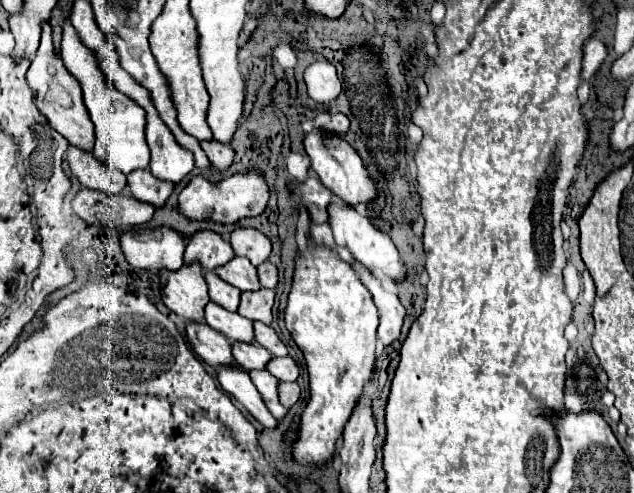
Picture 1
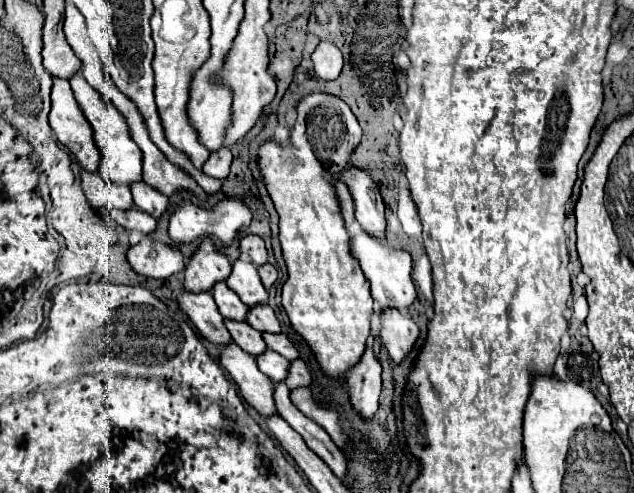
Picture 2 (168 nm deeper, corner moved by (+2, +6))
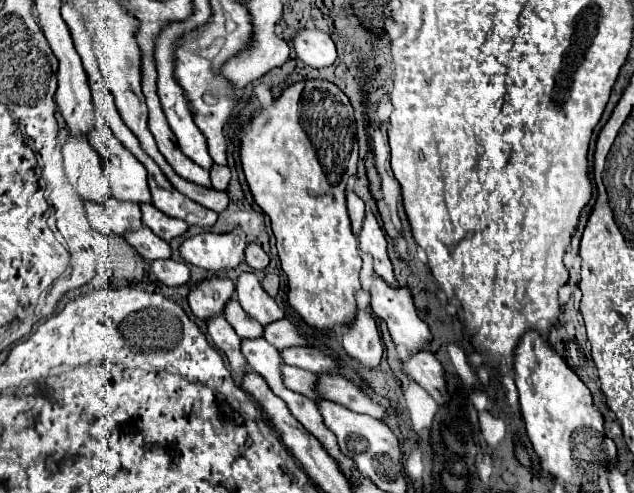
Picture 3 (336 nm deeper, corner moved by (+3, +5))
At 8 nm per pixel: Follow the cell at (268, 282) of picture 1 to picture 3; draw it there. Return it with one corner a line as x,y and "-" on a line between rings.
265,273
263,279
261,279
261,285
263,285
263,289
265,289
271,297
275,297
277,291
279,291
279,277
273,275
273,273

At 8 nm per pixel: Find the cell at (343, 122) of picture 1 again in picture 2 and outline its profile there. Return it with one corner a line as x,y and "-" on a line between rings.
312,92
302,96
296,112
298,118
290,130
288,146
282,146
276,138
268,138
258,148
258,168
280,216
278,238
288,268
288,280
282,288
282,306
294,330
308,342
308,346
316,354
320,368
328,376
342,376
364,354
372,314
370,284
366,282
358,260
350,252
350,234
344,228
338,196
334,190
336,176
350,164
350,154
360,144
362,128
348,104
342,98
326,92

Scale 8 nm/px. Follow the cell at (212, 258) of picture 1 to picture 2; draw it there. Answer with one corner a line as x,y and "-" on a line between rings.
206,240
186,266
184,290
192,294
210,292
214,284
224,282
230,276
230,272
230,260
222,252
218,252
210,240

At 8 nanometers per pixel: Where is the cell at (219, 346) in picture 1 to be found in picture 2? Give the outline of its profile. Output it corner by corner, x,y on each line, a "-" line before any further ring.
234,342
220,348
220,364
228,370
230,378
236,382
242,398
264,418
278,414
274,404
274,384
258,370
256,358
244,354

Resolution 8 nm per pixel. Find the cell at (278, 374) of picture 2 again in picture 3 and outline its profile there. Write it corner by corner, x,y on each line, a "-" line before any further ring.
283,363
283,383
285,387
301,393
301,395
307,395
309,399
317,401
319,397
313,393
313,387
315,387
315,373
309,373
309,371
303,371
299,367
291,367
291,365
285,365

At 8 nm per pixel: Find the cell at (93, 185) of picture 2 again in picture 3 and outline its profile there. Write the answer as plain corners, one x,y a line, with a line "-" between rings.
109,197
109,205
113,209
101,203
85,203
89,223
95,229
125,235
125,231
139,229
143,225
137,203
119,203
119,199

